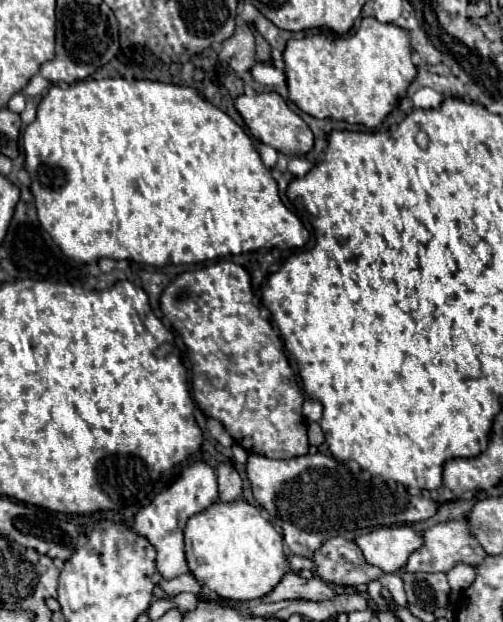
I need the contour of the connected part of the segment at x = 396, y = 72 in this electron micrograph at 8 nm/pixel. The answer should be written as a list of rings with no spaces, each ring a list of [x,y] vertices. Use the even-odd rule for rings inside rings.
[[[374,17],[362,19],[360,29],[352,37],[328,39],[328,35],[312,35],[304,39],[288,41],[284,49],[288,97],[308,115],[316,119],[338,119],[348,123],[358,123],[366,127],[380,125],[386,115],[406,97],[410,83],[416,77],[416,67],[412,63],[412,47],[406,29],[392,23],[380,23]]]

